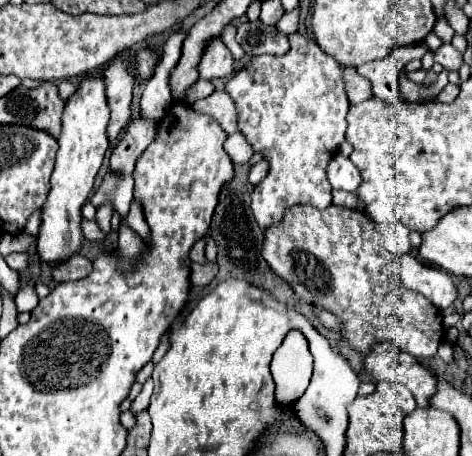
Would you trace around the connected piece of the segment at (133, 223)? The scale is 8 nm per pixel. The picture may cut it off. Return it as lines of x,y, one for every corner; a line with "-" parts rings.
137,201
131,203
131,211
129,215
123,219
123,225
127,225
129,229
133,229
141,239
149,239
149,229
147,229
147,223
145,223
145,217
143,217
143,211
141,211
141,205

